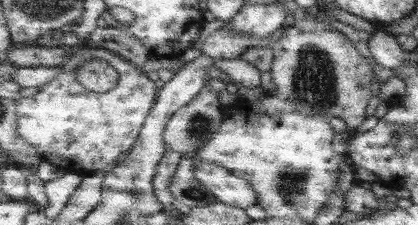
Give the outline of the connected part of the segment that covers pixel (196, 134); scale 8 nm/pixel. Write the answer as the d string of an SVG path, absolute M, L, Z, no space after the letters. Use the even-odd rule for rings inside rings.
M210 80L210 84L188 106L184 106L180 112L176 112L176 116L172 116L172 122L166 130L168 150L176 150L188 158L200 154L200 148L218 132L220 122L224 122L224 106L218 102L218 94L224 90L224 86L226 84L222 80Z

